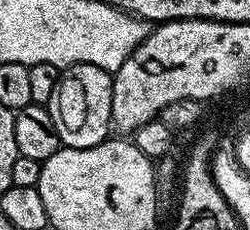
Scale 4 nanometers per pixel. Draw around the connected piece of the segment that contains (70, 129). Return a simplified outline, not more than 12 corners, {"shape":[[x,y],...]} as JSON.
{"shape":[[69,65],[49,106],[68,149],[108,140],[112,74]]}

